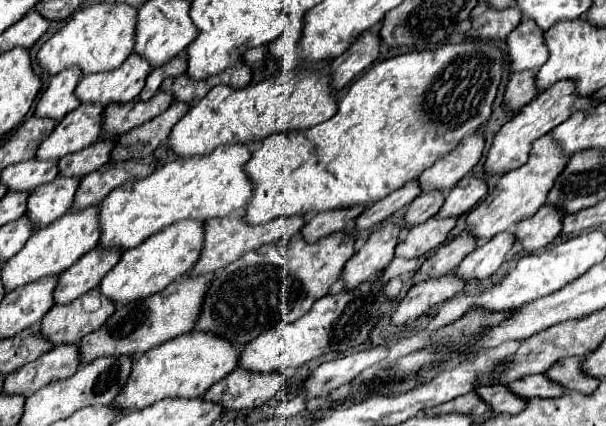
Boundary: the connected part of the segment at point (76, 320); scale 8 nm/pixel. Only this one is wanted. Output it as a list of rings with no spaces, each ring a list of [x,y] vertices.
[[[94,288],[81,298],[68,304],[54,306],[40,324],[42,336],[50,338],[54,344],[74,344],[86,334],[98,330],[114,312],[114,304],[106,300],[100,288]]]

